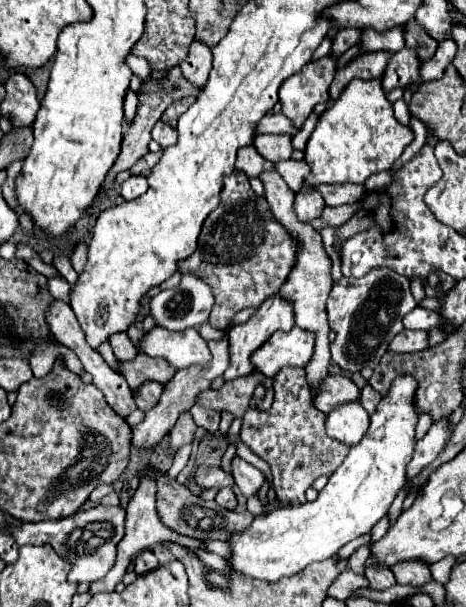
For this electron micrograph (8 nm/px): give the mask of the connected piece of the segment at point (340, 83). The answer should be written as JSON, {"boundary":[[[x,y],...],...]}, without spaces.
{"boundary":[[[374,51],[374,53],[358,55],[350,65],[336,71],[334,83],[330,85],[330,97],[338,99],[352,79],[382,79],[390,57],[392,53],[388,51]]]}

